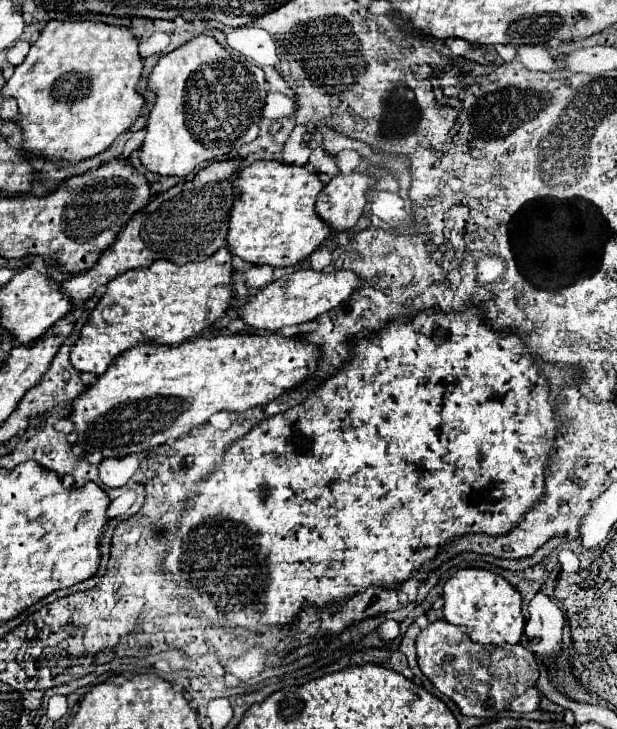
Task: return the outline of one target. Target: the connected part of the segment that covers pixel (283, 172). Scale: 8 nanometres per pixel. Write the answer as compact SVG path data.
M260 160L242 168L232 180L232 186L238 196L230 210L226 242L234 256L240 256L242 260L258 266L294 266L298 262L304 262L330 236L330 226L324 224L322 218L314 212L314 200L316 194L322 190L322 182L318 174L310 172L308 168L290 166L276 160Z

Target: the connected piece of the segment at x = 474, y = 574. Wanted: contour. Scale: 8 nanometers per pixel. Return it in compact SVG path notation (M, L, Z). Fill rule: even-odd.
M466 568L458 570L444 586L444 618L450 624L466 626L468 638L478 644L518 644L524 632L522 598L514 586L510 586L502 576L482 570Z

